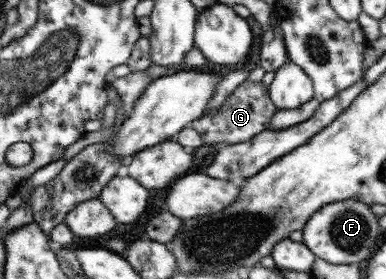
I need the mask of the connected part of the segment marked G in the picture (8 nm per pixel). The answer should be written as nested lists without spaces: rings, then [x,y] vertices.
[[[247,78],[235,88],[226,102],[219,106],[217,112],[201,116],[199,119],[191,121],[188,125],[195,130],[201,138],[202,144],[219,144],[224,142],[227,145],[247,142],[259,132],[265,131],[269,125],[269,119],[275,114],[275,106],[271,104],[267,96],[268,88],[263,86],[261,81],[251,82]]]

